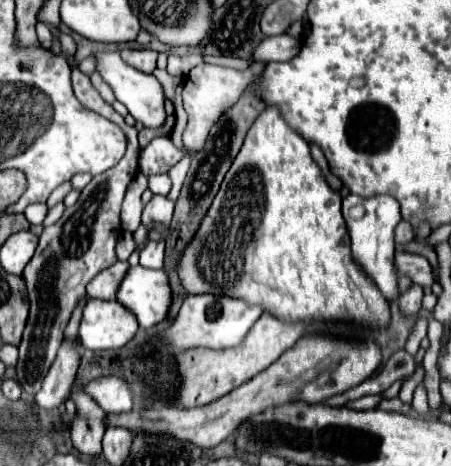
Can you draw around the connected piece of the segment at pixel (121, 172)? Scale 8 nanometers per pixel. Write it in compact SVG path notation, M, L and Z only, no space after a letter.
M58 33L58 43L62 47L62 53L66 55L66 61L72 67L72 87L82 105L88 109L100 113L102 117L114 121L116 125L122 127L128 147L124 157L108 171L96 175L80 193L80 199L64 211L64 215L50 227L46 227L40 235L40 245L32 257L32 261L24 269L24 279L28 287L28 299L30 299L30 317L24 329L24 339L20 345L20 361L16 365L18 381L22 389L28 395L36 395L42 387L42 379L46 377L56 351L64 339L64 329L68 325L70 313L76 307L78 299L84 297L86 285L106 267L116 263L116 237L120 235L120 207L124 193L138 173L138 157L140 157L140 147L138 147L138 131L134 127L128 127L124 123L124 117L114 111L112 105L108 105L98 91L92 87L90 77L84 75L78 65L72 63L74 53L76 53L76 43L70 35Z

